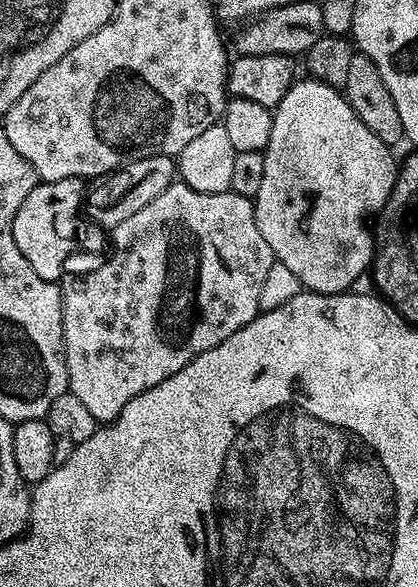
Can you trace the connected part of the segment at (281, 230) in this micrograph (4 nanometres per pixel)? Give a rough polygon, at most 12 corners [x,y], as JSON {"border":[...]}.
{"border":[[338,88],[273,109],[261,238],[308,292],[372,267],[392,149]]}

